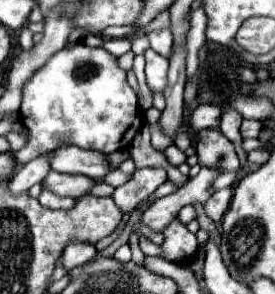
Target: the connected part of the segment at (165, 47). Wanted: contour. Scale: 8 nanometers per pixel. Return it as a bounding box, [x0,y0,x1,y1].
[146,28,174,58]

